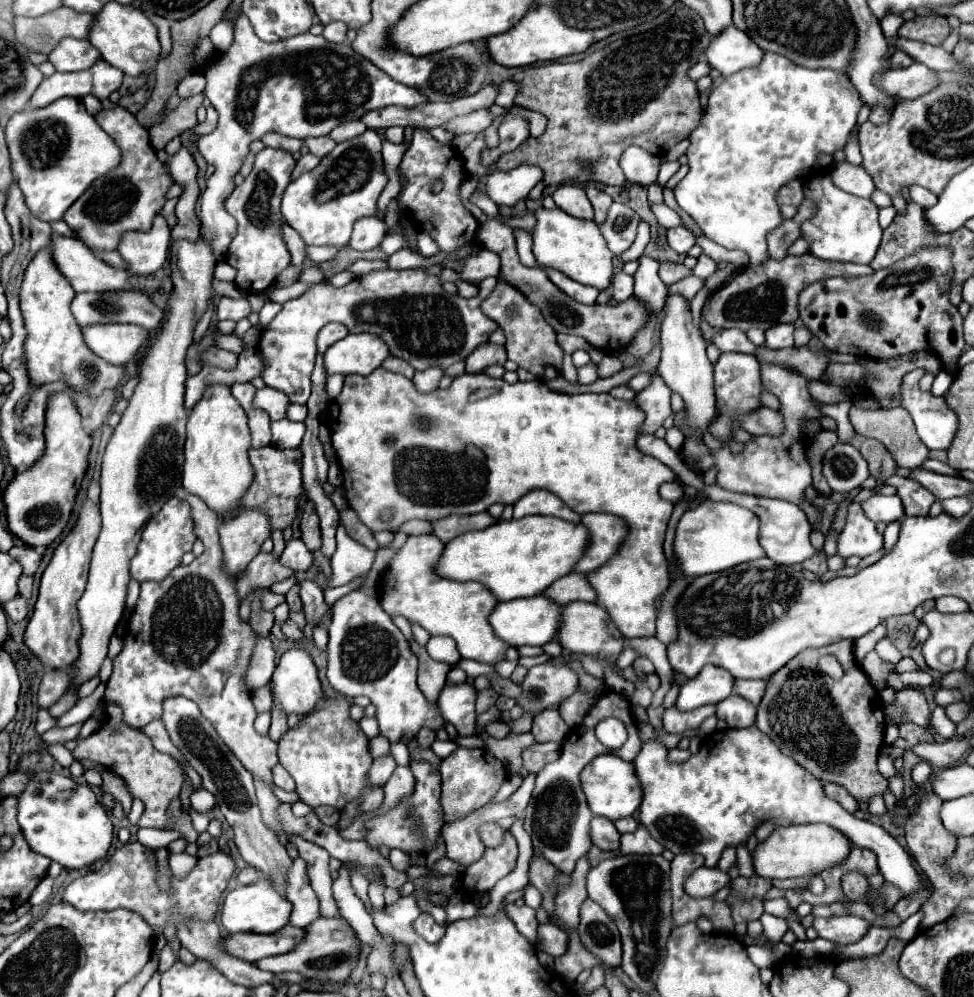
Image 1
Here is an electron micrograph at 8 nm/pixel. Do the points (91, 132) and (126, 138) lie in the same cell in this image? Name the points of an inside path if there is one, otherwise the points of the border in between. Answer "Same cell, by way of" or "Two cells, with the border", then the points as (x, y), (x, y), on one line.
Two cells, with the border (90, 188), (97, 178), (106, 176), (112, 169), (117, 168), (120, 164), (120, 159), (122, 159), (121, 148), (99, 126), (94, 116)

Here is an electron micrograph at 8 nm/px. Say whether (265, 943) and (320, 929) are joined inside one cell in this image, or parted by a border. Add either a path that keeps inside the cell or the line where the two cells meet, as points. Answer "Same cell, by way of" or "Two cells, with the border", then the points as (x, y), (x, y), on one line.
Two cells, with the border (256, 963), (263, 958), (288, 954), (291, 950), (294, 950), (295, 946), (305, 937), (305, 928)

